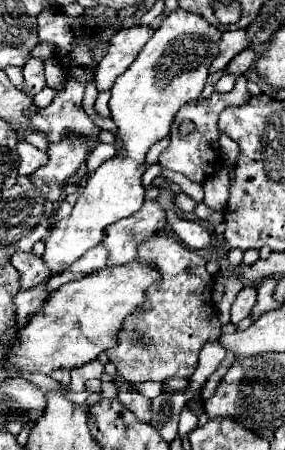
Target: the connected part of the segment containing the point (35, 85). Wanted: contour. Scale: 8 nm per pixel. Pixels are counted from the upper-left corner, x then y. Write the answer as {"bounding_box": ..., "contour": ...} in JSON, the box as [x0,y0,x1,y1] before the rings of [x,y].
{"bounding_box":[23,57,45,97],"contour":[[[31,57],[23,67],[23,75],[25,75],[25,85],[27,85],[27,95],[29,97],[37,95],[45,87],[45,71],[43,71],[43,61],[41,59]]]}

